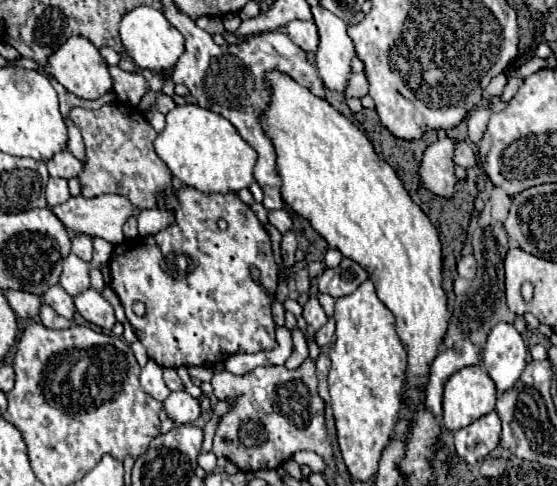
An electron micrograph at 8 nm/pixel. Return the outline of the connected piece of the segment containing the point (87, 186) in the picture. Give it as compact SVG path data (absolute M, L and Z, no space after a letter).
M105 104L99 110L73 108L67 118L79 128L85 142L85 164L81 170L79 184L81 194L85 198L101 196L101 194L119 194L129 198L133 206L141 208L157 208L155 194L159 190L169 192L171 188L171 172L157 156L153 148L153 140L157 132L137 110L131 114L123 114L117 104Z

